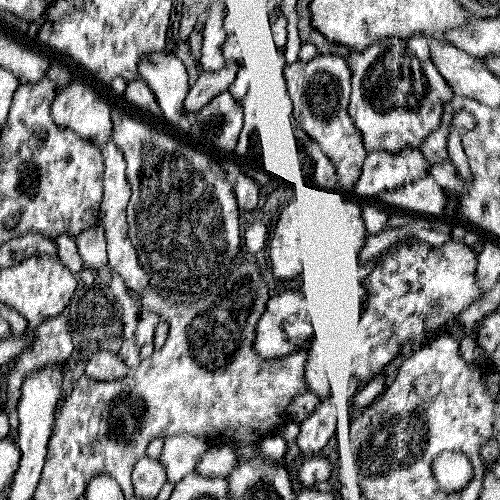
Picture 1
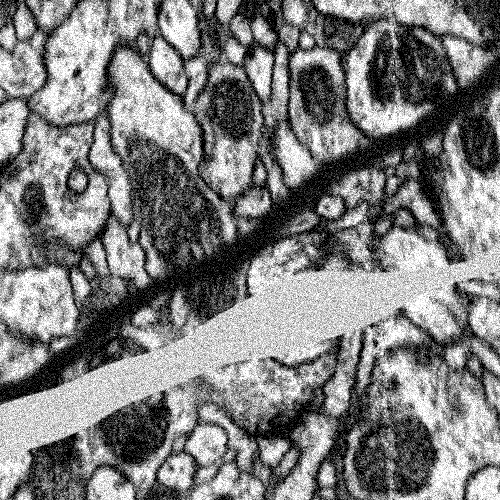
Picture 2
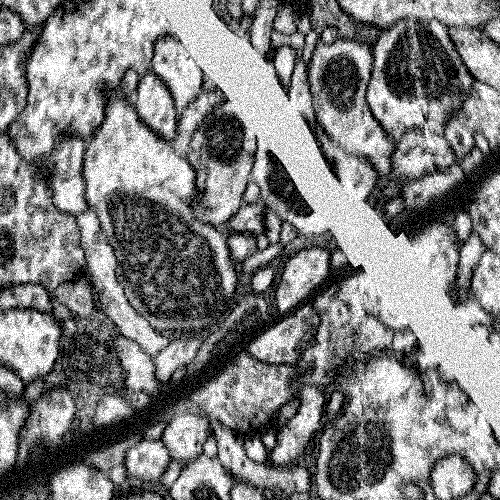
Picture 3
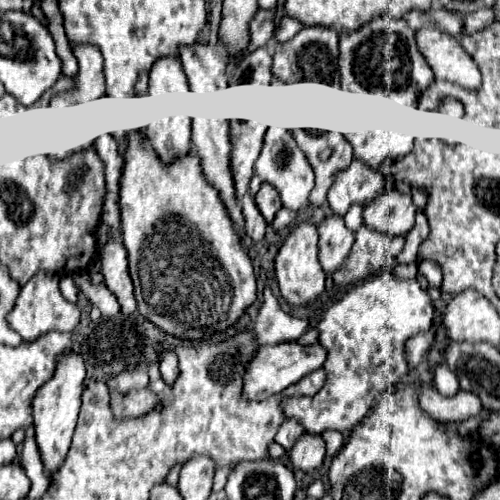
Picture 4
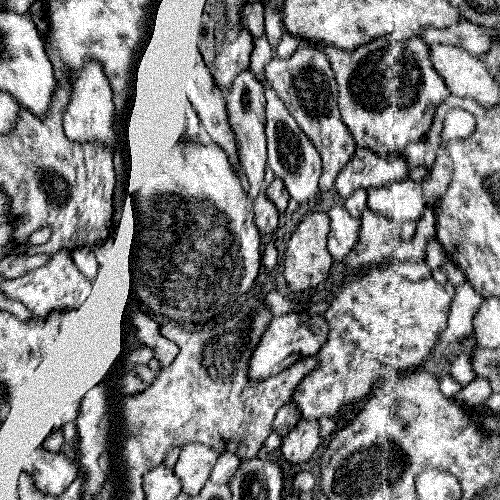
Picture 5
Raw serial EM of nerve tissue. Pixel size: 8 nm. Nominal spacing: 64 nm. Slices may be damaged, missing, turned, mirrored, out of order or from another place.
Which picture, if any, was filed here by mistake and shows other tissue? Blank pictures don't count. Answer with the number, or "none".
none

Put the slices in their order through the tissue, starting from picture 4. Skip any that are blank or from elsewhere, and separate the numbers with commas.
4, 5, 1, 3, 2

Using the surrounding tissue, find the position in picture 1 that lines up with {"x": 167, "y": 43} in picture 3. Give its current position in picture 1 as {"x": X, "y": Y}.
{"x": 147, "y": 44}

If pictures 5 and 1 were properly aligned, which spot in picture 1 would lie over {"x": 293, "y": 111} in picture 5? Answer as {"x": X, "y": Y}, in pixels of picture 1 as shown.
{"x": 301, "y": 117}

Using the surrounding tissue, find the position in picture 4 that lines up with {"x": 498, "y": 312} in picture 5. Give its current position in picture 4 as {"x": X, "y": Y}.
{"x": 480, "y": 309}

